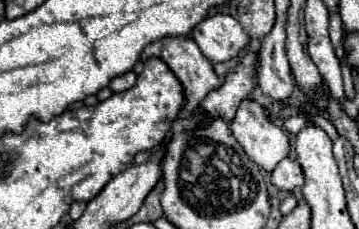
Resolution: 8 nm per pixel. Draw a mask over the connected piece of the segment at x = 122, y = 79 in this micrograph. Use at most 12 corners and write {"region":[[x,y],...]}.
{"region":[[135,71],[115,77],[111,87],[115,93],[127,91],[137,81]]}

